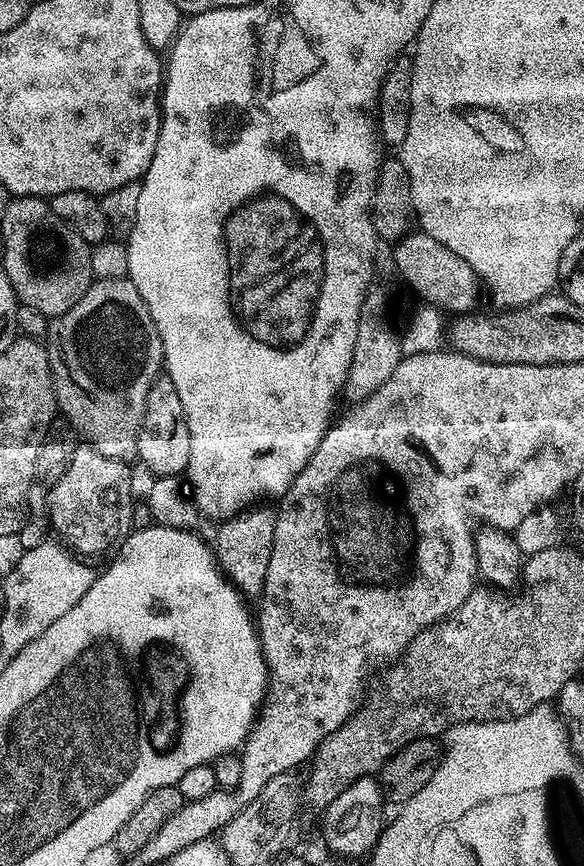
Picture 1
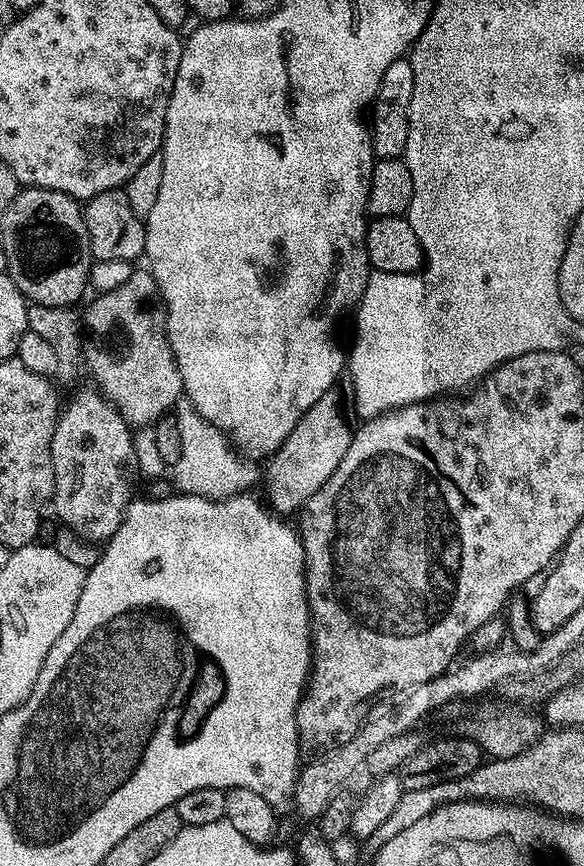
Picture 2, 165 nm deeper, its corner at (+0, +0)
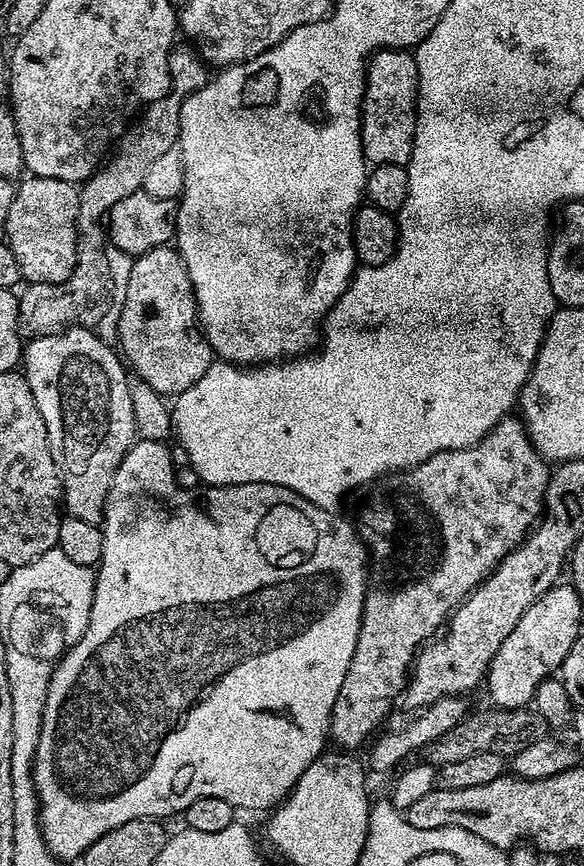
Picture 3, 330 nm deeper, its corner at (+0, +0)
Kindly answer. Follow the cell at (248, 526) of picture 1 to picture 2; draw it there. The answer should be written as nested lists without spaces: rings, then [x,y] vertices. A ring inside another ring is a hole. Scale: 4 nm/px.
[[[328,403],[313,406],[271,457],[266,500],[272,511],[281,517],[291,517],[291,512],[296,514],[303,509],[305,502],[323,486],[326,478],[338,470],[338,462],[342,462],[350,446],[353,429],[344,425],[339,406]]]

